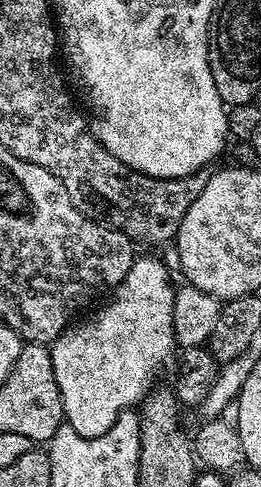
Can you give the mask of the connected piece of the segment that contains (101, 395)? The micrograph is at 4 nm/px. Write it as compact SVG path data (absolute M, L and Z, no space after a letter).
M154 258L133 259L123 281L113 289L116 300L99 309L104 317L104 332L96 333L95 323L66 327L50 344L51 363L54 364L55 382L58 384L63 402L67 425L83 438L94 439L113 427L121 411L131 409L143 401L155 385L154 380L178 343L173 332L173 300L175 285L172 286L167 268Z

